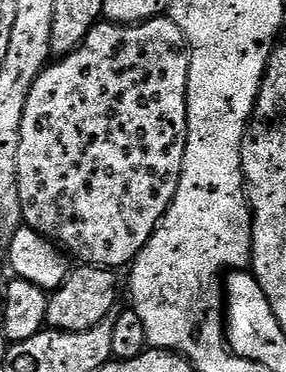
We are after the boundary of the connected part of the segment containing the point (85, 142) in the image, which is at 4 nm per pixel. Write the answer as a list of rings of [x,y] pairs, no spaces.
[[[157,18],[141,24],[98,23],[94,30],[90,30],[90,34],[86,34],[82,46],[78,46],[69,56],[59,57],[55,62],[49,63],[34,86],[30,86],[30,98],[26,98],[26,114],[22,114],[18,146],[18,194],[20,214],[27,227],[55,242],[69,257],[77,256],[81,265],[113,270],[127,269],[131,265],[154,234],[178,190],[188,137],[189,55],[178,25],[171,18]]]

